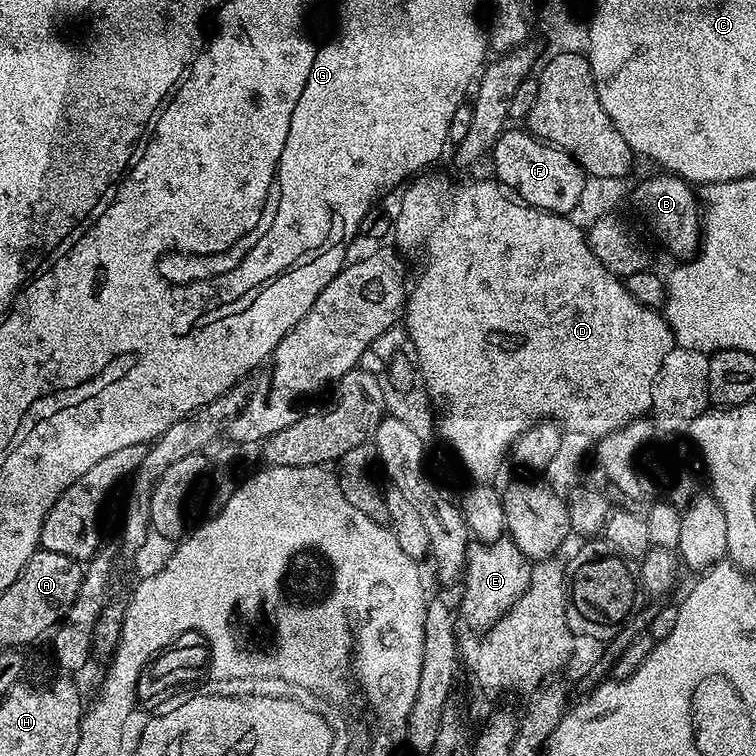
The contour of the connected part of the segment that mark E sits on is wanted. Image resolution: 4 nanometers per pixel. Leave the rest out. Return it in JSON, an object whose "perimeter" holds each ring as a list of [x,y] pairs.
{"perimeter":[[[501,538],[492,544],[482,544],[479,542],[469,543],[468,561],[464,567],[464,579],[462,581],[462,589],[464,593],[460,596],[460,610],[458,608],[458,616],[468,628],[473,628],[476,634],[483,633],[491,628],[494,622],[498,622],[509,612],[514,606],[514,602],[518,602],[518,598],[522,598],[522,594],[528,588],[530,582],[530,574],[532,573],[532,564],[526,559],[516,543],[507,538]]]}

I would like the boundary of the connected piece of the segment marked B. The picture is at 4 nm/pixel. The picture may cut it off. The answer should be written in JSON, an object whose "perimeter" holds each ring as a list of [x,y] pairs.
{"perimeter":[[[659,174],[644,180],[636,189],[630,192],[630,203],[640,211],[642,219],[648,223],[648,228],[668,247],[677,261],[692,259],[700,250],[702,235],[702,216],[698,211],[698,196],[693,185],[678,176]]]}

